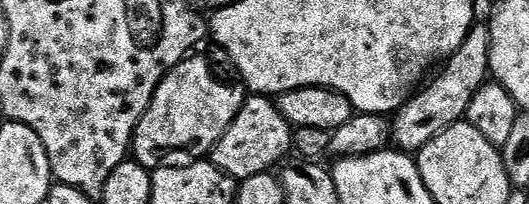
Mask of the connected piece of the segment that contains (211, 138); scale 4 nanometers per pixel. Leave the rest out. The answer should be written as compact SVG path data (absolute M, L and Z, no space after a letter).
M189 56L177 64L173 70L164 75L164 79L158 84L156 95L144 114L139 125L136 126L136 137L134 139L134 158L141 166L151 172L157 169L158 164L165 159L172 160L175 154L181 154L181 159L200 160L211 155L212 149L218 144L218 140L230 128L235 120L236 114L244 105L245 95L240 95L232 86L219 82L212 75L212 66L204 58Z

